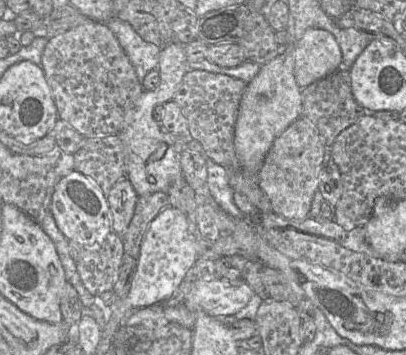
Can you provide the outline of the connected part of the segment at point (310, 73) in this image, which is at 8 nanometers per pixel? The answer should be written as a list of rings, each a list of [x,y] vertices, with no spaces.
[[[309,28],[295,48],[294,76],[303,89],[339,70],[342,52],[335,37],[328,31]]]

